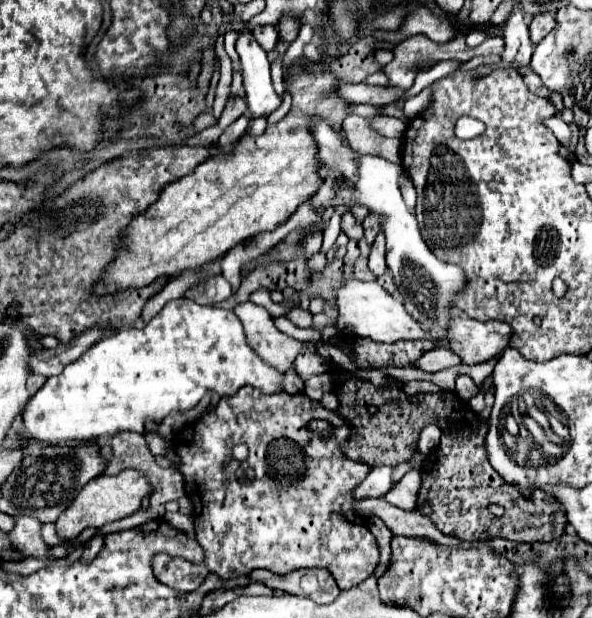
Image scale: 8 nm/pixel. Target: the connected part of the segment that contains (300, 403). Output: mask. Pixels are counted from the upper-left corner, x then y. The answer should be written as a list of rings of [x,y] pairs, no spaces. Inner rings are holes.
[[[243,386],[239,392],[235,392],[233,396],[223,396],[219,400],[217,406],[209,406],[195,422],[193,426],[189,428],[187,432],[187,450],[177,450],[177,456],[179,456],[179,472],[183,474],[183,480],[185,480],[185,492],[187,492],[187,498],[193,502],[193,520],[195,520],[195,534],[197,534],[197,542],[201,544],[203,552],[205,552],[205,558],[201,564],[195,564],[195,562],[189,562],[189,560],[183,560],[183,558],[165,558],[165,554],[157,554],[153,558],[153,574],[155,578],[169,586],[169,588],[175,588],[175,590],[197,590],[199,584],[205,580],[205,570],[211,572],[211,574],[217,574],[219,578],[237,578],[237,576],[243,576],[243,574],[249,574],[251,570],[255,568],[265,568],[265,570],[271,570],[273,574],[287,574],[287,572],[293,572],[293,570],[299,570],[299,568],[325,568],[333,574],[333,578],[337,580],[339,588],[341,590],[349,590],[357,584],[361,584],[367,576],[373,574],[377,562],[379,562],[379,548],[377,548],[377,542],[375,542],[375,536],[369,532],[369,524],[367,524],[367,518],[359,516],[353,512],[353,496],[351,496],[351,488],[355,488],[367,474],[369,474],[369,466],[361,464],[361,462],[353,462],[349,458],[343,456],[341,452],[341,444],[347,440],[349,436],[349,426],[347,422],[337,414],[337,412],[329,412],[325,410],[319,402],[315,400],[309,400],[305,394],[285,394],[285,392],[279,392],[279,394],[263,394],[261,390],[255,390],[251,386]],[[313,420],[325,420],[333,430],[331,434],[327,436],[313,436],[313,432],[309,430],[309,424]],[[273,442],[283,442],[283,456],[273,456]],[[237,444],[245,444],[249,454],[247,458],[241,462],[241,460],[235,460],[233,458],[233,448]]]

